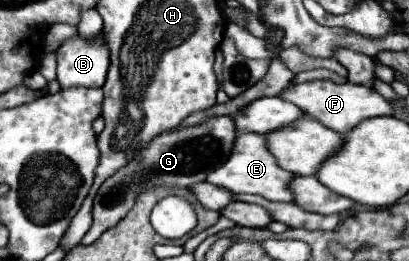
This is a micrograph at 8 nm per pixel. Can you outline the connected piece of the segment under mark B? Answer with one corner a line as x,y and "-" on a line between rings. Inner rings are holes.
99,32
93,40
77,34
67,38
57,50
57,80
63,88
101,88
105,84
109,64
111,54
103,32

